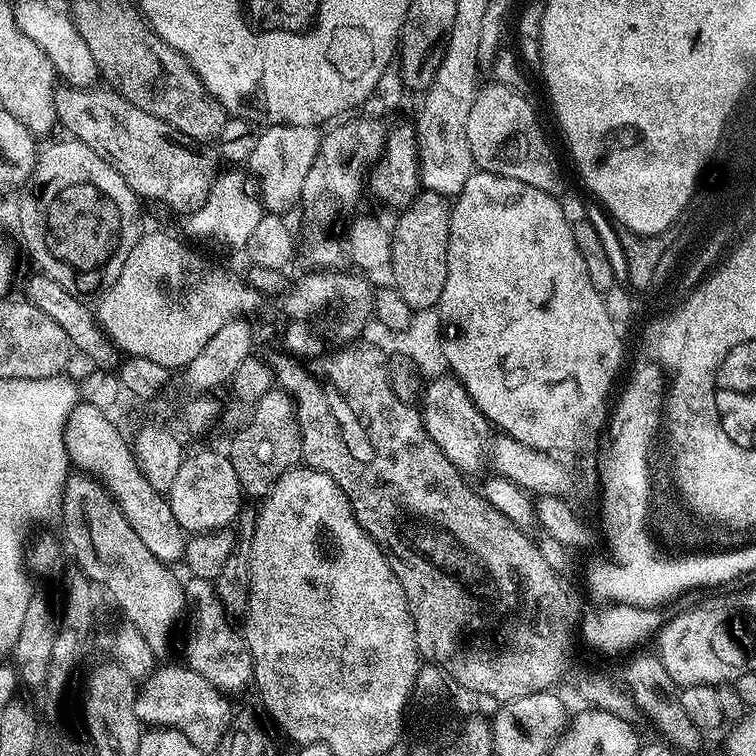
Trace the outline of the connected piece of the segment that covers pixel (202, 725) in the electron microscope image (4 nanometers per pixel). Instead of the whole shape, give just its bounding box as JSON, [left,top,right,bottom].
[136,662,234,754]

